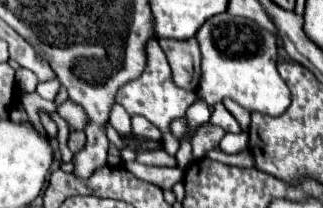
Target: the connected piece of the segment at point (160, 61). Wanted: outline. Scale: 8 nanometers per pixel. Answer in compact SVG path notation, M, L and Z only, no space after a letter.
M150 40L148 48L146 48L146 56L148 56L148 64L146 64L142 76L138 80L132 80L130 84L122 86L118 90L116 102L122 104L132 116L134 114L146 116L162 132L162 142L166 146L166 152L174 156L178 146L180 146L180 142L170 132L170 122L176 120L176 118L182 118L186 114L186 110L196 102L198 96L196 96L196 92L186 92L186 90L180 90L178 86L174 86L174 82L170 80L170 66L168 66L166 54L162 52L162 48L158 46L156 40Z

